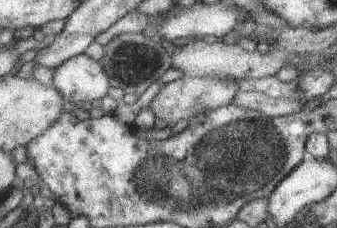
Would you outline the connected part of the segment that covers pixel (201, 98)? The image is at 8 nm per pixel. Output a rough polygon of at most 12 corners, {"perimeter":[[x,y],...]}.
{"perimeter":[[186,75],[150,107],[174,126],[232,104],[240,80]]}

